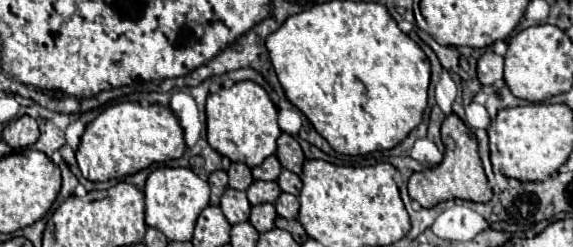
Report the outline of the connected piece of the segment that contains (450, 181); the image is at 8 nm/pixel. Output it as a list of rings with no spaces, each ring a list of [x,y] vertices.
[[[451,113],[449,117],[445,117],[441,125],[441,137],[445,145],[443,161],[431,169],[413,173],[409,177],[409,197],[415,199],[421,207],[433,207],[449,199],[467,199],[467,201],[477,201],[477,203],[491,201],[493,191],[487,183],[481,157],[477,153],[477,139],[471,133],[471,129],[455,113]]]

